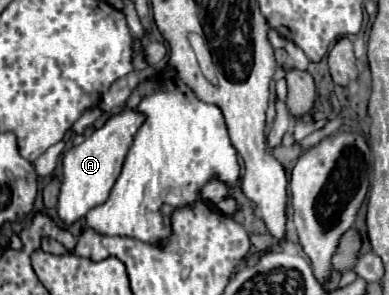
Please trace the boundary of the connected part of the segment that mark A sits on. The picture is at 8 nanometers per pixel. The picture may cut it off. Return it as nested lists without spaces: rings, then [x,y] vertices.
[[[124,108],[122,112],[112,114],[106,120],[106,124],[94,130],[94,134],[88,136],[82,144],[72,146],[66,152],[62,168],[62,188],[58,198],[58,216],[62,218],[64,224],[74,224],[76,220],[84,218],[90,208],[104,204],[108,200],[108,194],[122,170],[122,162],[132,144],[132,138],[144,120],[146,116],[140,114],[138,110]]]

